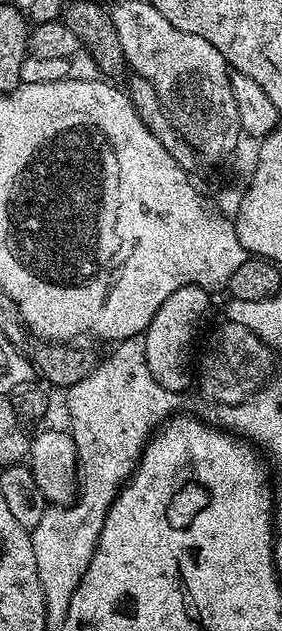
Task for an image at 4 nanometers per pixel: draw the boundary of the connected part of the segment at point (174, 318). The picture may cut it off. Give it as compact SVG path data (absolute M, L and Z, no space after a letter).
M185 285L180 287L180 291L172 291L144 334L148 371L152 371L160 387L173 393L182 393L190 385L190 356L194 353L194 340L210 309L210 297L206 293L209 292L201 285Z

